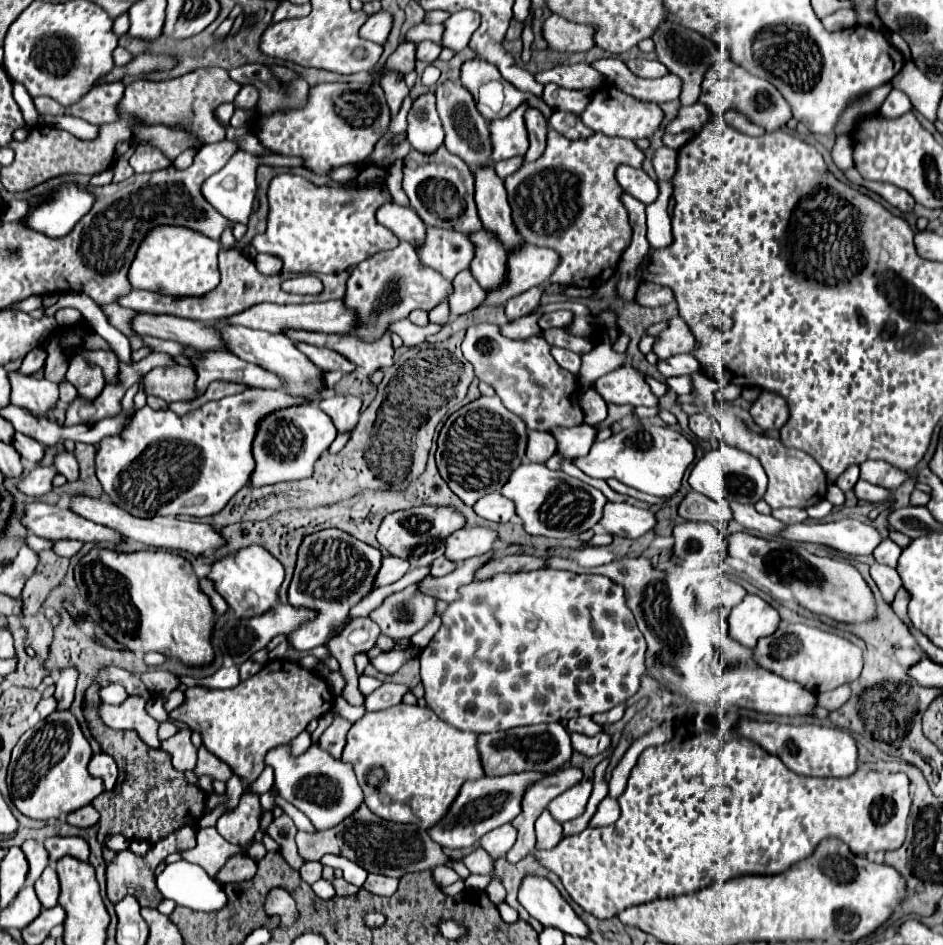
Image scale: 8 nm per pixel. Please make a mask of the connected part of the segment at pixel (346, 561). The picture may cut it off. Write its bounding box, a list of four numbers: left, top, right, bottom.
[288,529,380,651]

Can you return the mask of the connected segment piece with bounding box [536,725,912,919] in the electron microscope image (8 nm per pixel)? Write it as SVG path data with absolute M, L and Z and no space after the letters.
M680 725L680 727L676 727L676 733L674 733L672 741L668 741L664 745L658 745L658 747L648 747L638 757L638 763L630 773L628 787L618 797L620 807L622 807L622 815L614 825L596 827L596 829L588 827L578 835L564 837L550 851L536 851L536 857L562 879L562 885L568 891L568 895L574 899L574 903L578 903L584 911L592 913L598 919L610 919L618 911L622 911L626 907L642 905L642 903L648 903L652 899L692 893L692 891L704 889L704 887L708 887L712 883L724 883L724 881L740 877L740 875L778 875L784 869L790 869L794 863L804 861L806 857L810 857L812 851L816 851L816 847L820 845L820 841L824 841L828 837L844 841L850 847L850 851L856 853L856 855L866 855L870 851L898 849L906 839L906 829L908 829L906 819L908 819L910 805L912 805L908 785L910 785L910 779L908 779L906 773L884 775L880 771L862 771L862 769L858 769L856 773L852 773L850 777L844 777L844 779L818 779L818 777L798 775L794 771L788 771L786 765L780 761L780 757L776 757L772 753L766 753L760 745L756 745L756 743L744 739L744 737L738 737L734 731L716 729L716 731L694 733L694 731L688 731L686 727Z

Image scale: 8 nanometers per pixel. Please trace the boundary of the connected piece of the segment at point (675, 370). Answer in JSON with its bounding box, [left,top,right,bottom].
[658,355,700,377]

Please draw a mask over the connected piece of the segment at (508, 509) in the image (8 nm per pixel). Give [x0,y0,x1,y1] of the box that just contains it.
[474,493,514,521]

